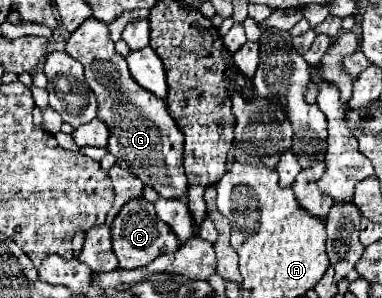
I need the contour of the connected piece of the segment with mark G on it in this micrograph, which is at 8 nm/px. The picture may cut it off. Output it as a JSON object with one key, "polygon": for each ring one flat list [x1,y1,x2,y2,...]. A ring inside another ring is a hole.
{"polygon":[[95,18,85,20,85,24,71,34,65,50,85,68,85,82,99,104,97,118,109,126,107,150,117,158,117,164,141,178,143,184,153,186,157,194,165,198,185,196,187,176,183,172,183,134,169,116,165,100,133,80,125,58,115,52,107,24]]}

